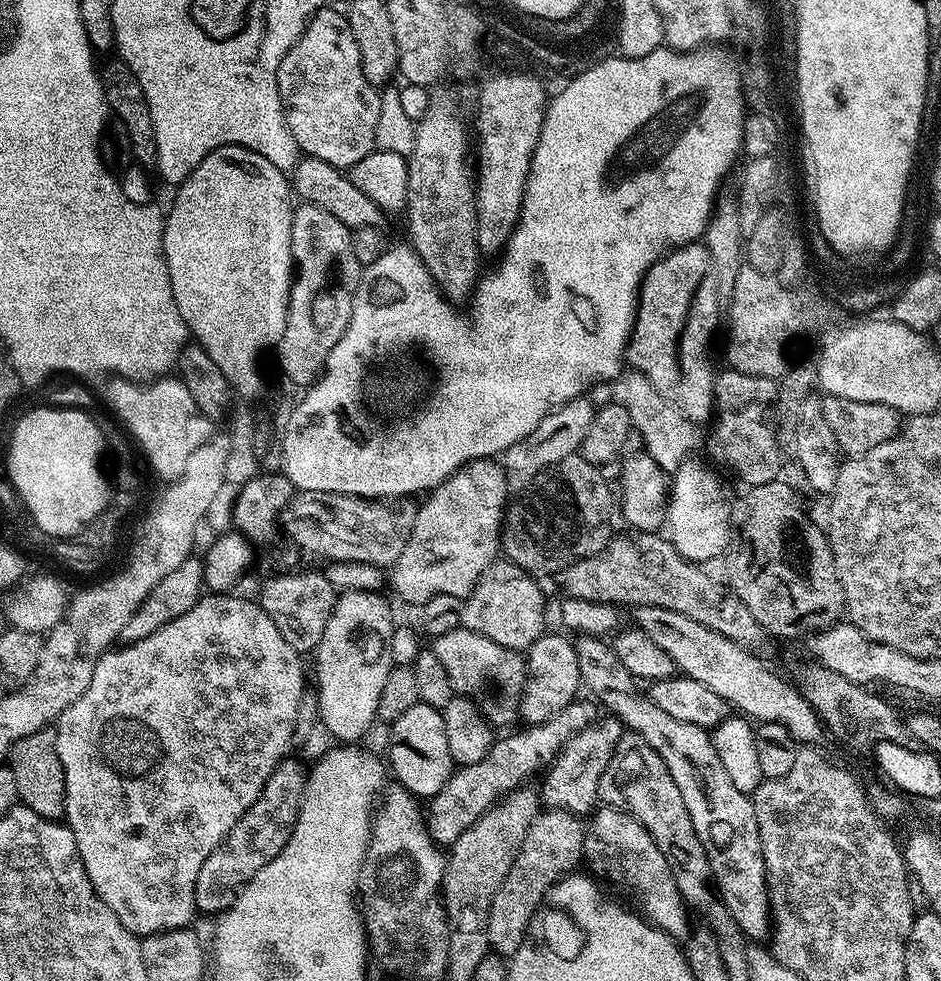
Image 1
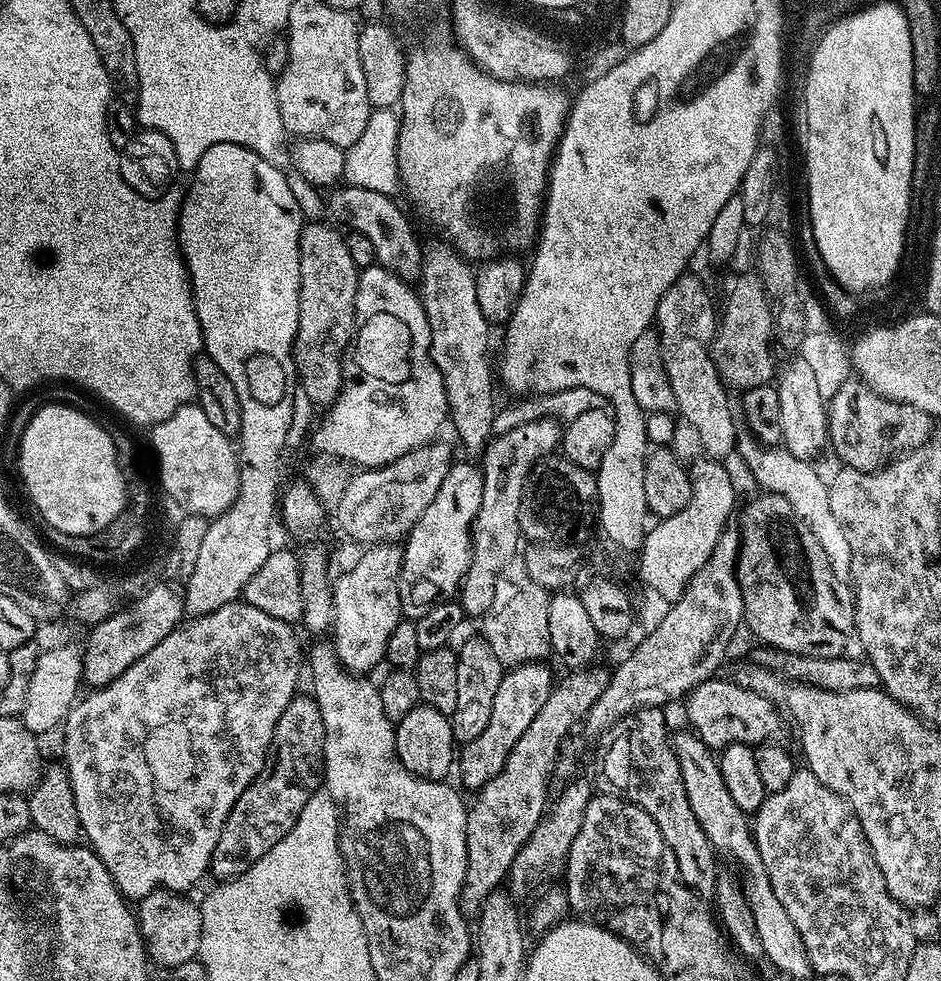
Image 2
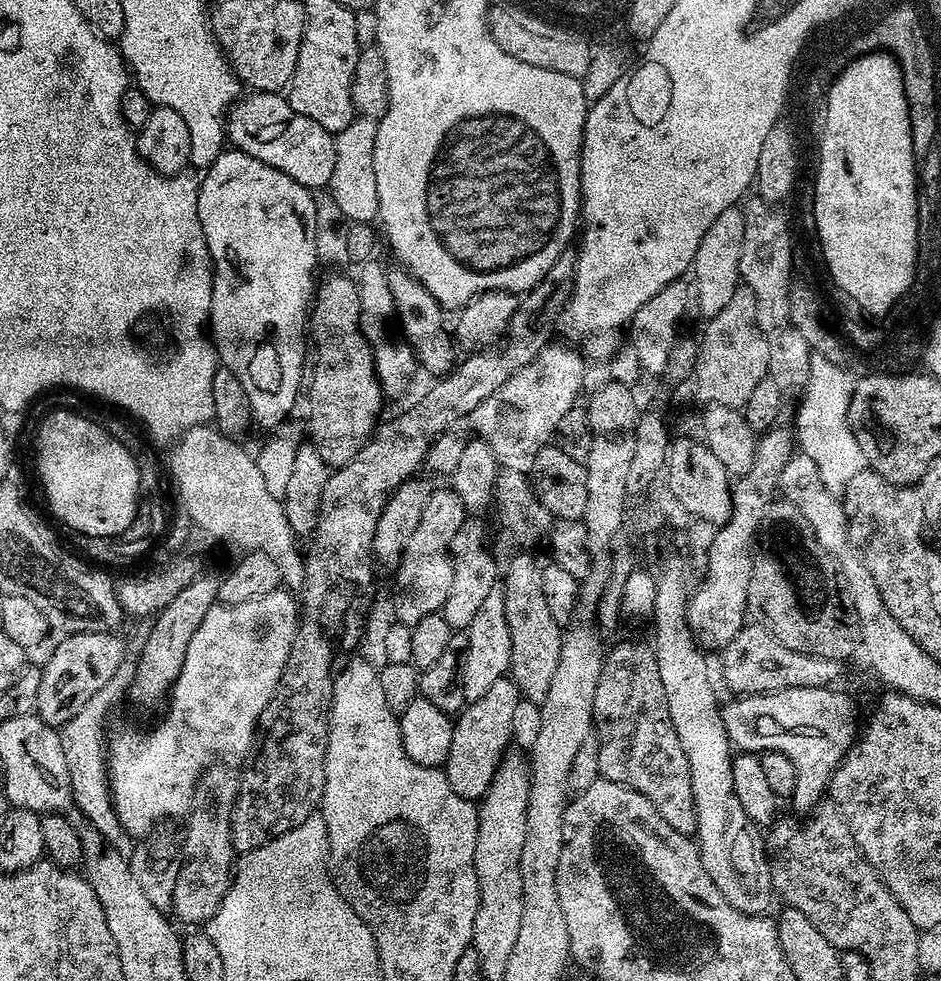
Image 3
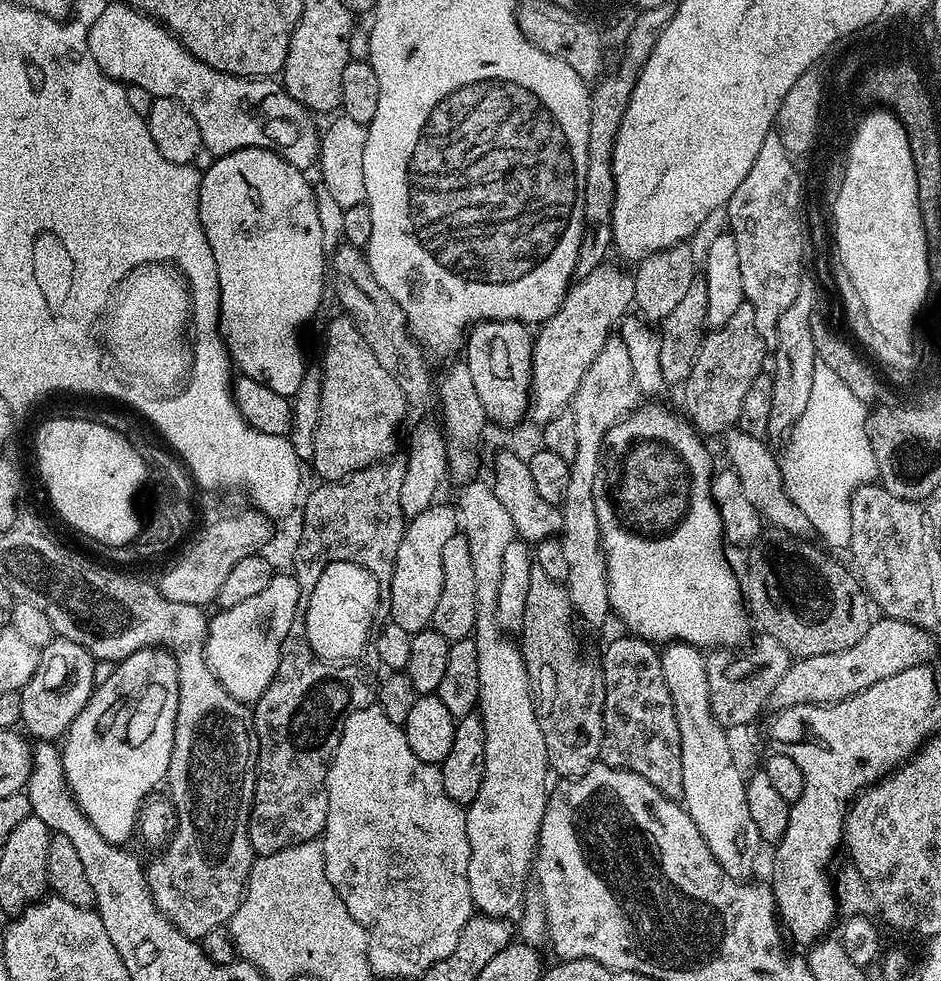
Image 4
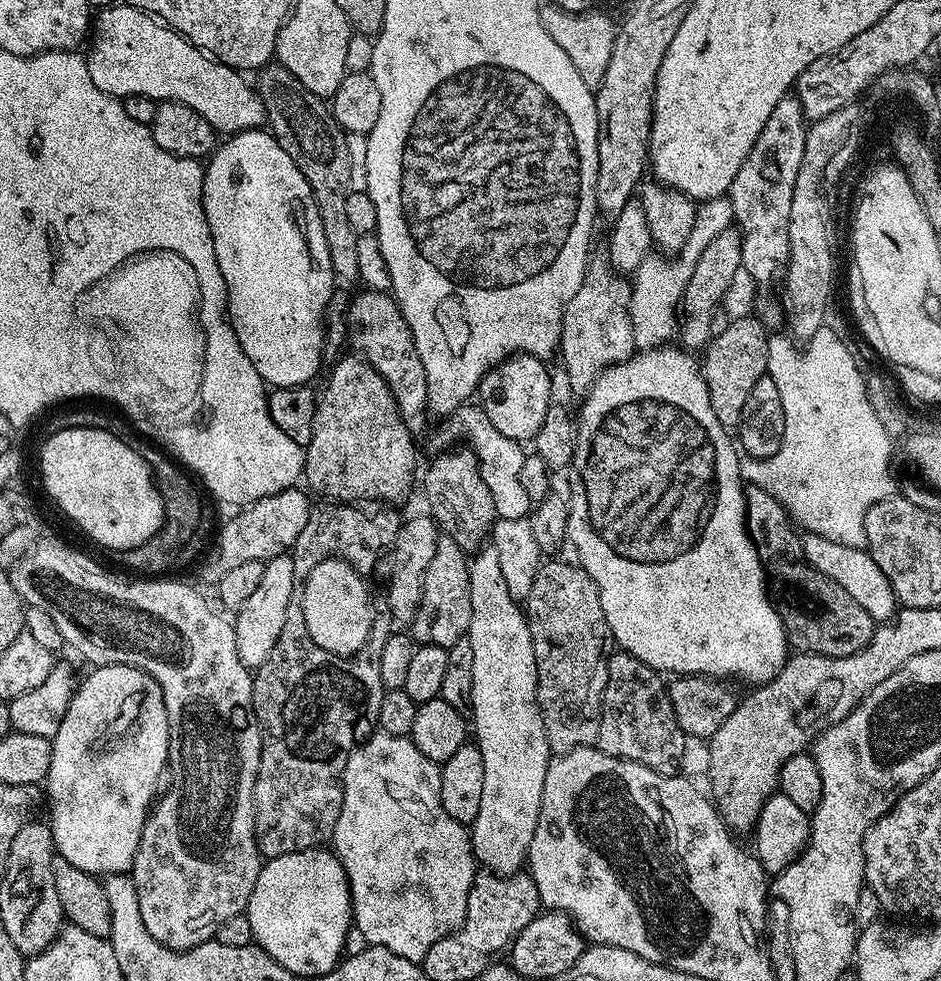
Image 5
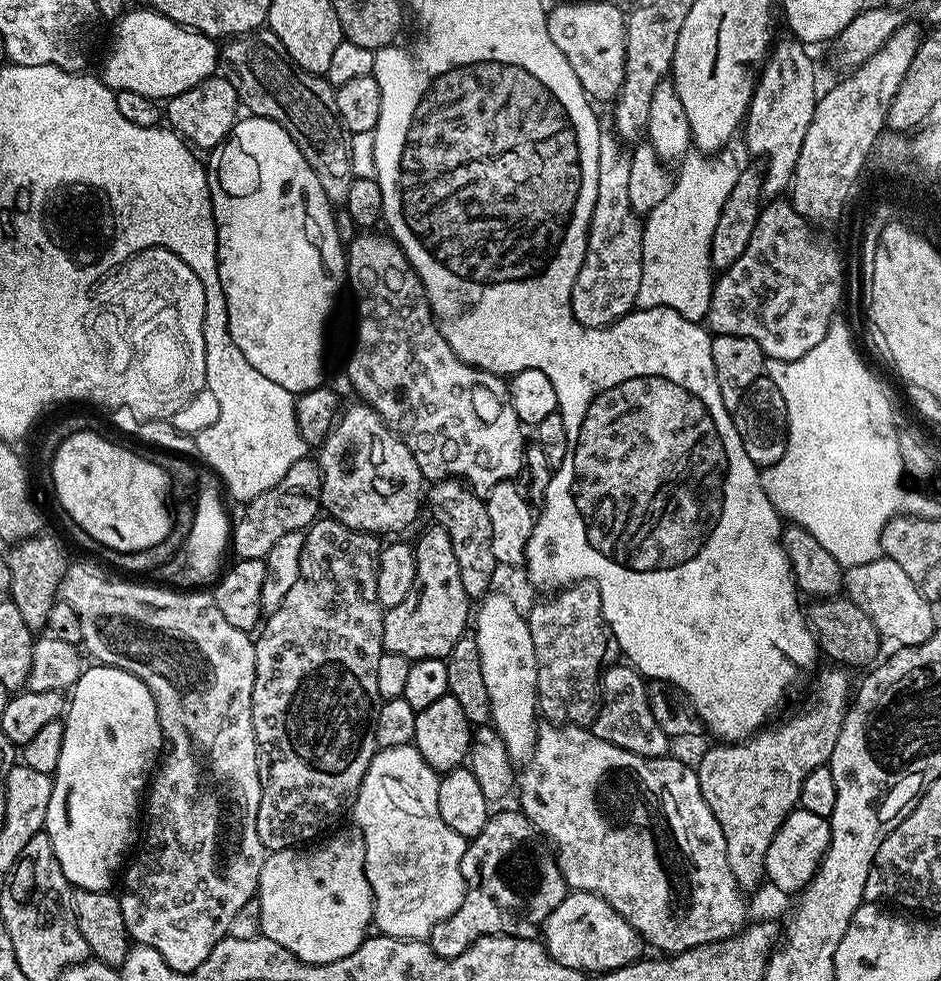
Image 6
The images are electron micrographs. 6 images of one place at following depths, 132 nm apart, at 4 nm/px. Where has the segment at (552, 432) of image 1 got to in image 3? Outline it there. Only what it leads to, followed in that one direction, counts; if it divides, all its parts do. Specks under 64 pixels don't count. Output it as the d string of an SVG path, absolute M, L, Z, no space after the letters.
M464 519L462 526L458 526L458 534L454 534L450 542L454 578L450 581L450 594L446 594L442 615L453 630L467 630L470 622L474 622L474 614L478 614L482 602L489 597L490 590L498 587L496 560L488 549L488 528L480 520L483 519Z

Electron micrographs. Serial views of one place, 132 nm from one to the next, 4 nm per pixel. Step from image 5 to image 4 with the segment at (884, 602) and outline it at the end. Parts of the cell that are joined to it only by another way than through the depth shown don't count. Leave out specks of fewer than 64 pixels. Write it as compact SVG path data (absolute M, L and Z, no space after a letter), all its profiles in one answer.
M739 430L729 431L723 440L724 452L728 455L727 463L738 474L738 482L742 482L742 491L745 492L750 506L758 510L761 521L767 522L773 528L781 528L786 534L794 534L801 538L811 537L813 531L810 518L806 518L806 514L798 510L798 506L784 489L780 461L777 455L773 455L767 448L769 445L761 437L751 436Z

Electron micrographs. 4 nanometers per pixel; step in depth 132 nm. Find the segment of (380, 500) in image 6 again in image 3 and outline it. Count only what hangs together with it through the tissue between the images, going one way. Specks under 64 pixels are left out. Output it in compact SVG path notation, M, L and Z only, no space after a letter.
M343 271L333 272L336 272L333 276L319 281L310 305L310 344L316 347L316 357L313 360L311 357L310 379L306 384L306 432L325 464L339 466L351 462L376 431L381 419L382 389L376 376L374 349L360 328L356 281L351 275L343 276L340 273Z

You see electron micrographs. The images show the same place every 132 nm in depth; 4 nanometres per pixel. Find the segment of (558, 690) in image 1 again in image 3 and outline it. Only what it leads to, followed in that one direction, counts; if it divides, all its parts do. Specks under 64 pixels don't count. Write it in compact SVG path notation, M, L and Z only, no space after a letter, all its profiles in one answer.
M510 678L494 682L490 690L478 700L473 700L455 717L450 738L450 754L442 771L454 786L454 794L473 802L483 800L490 782L500 765L500 759L509 751L508 739L516 724L516 711L522 697L518 686Z

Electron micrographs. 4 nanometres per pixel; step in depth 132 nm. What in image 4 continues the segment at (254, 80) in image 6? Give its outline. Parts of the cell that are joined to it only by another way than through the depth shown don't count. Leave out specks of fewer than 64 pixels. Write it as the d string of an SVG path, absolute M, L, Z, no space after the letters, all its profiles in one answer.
M341 243L331 253L330 280L336 283L336 296L344 307L341 309L358 327L359 334L386 374L394 378L402 390L407 402L407 421L412 424L421 423L427 417L425 415L431 404L434 404L434 384L430 382L425 353L413 338L402 308L379 286L363 251L350 244Z

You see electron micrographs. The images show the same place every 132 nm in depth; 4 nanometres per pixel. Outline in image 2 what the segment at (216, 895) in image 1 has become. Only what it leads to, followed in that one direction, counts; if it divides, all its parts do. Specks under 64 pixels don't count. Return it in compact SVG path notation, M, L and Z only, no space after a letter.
M297 694L282 710L282 718L278 718L278 726L274 726L270 759L260 772L259 780L234 802L230 814L226 818L226 826L222 826L222 834L218 834L218 846L214 846L214 854L210 865L211 875L223 882L233 876L240 876L270 846L278 846L290 830L294 830L294 822L298 822L298 814L302 814L302 806L310 802L310 798L321 787L324 774L324 727L322 714L316 705L316 697L311 694Z

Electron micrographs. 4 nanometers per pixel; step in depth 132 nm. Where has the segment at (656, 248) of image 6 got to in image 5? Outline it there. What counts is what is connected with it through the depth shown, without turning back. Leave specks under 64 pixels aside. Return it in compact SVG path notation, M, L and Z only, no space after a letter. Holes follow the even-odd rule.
M727 195L715 196L712 200L703 201L697 207L694 218L694 228L690 236L680 248L673 264L667 264L665 257L660 254L649 254L644 257L640 267L634 273L631 281L632 297L628 313L634 326L634 342L637 349L658 348L669 343L671 336L678 332L678 309L681 307L686 290L686 282L690 274L694 274L694 262L702 258L702 250L710 246L713 238L718 238L722 230L733 227L732 202ZM656 255L656 256L655 256ZM664 259L664 260L663 260ZM636 279L636 280L635 280Z

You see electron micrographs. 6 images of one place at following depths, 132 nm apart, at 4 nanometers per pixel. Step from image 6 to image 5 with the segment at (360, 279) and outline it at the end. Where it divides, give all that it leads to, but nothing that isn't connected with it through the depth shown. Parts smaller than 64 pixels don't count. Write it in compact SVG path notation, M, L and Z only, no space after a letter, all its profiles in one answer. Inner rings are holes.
M387 291L360 292L352 300L348 308L348 320L352 323L352 344L357 353L368 361L374 370L386 382L396 399L400 416L406 426L414 434L420 434L424 428L426 405L428 403L428 383L426 370L422 366L422 358L418 358L418 350L414 346L414 338L410 334L410 326L400 312L395 299ZM461 406L447 417L441 423L444 425L433 434L433 442L444 444L440 446L452 446L457 442L463 442L471 448L480 463L482 482L486 482L486 490L490 490L490 494L494 498L494 510L499 519L527 517L534 507L534 502L526 494L526 490L522 490L520 475L526 452L525 449L520 449L523 448L521 441L506 438L506 434L502 434L495 428L494 422L490 422L490 418L486 418L483 408L468 407L472 406Z

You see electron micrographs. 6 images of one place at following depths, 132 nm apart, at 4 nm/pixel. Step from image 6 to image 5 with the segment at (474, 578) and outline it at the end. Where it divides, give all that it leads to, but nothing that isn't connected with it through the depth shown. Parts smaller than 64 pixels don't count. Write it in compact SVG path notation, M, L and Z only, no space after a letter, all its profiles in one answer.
M456 446L451 450L444 450L440 457L428 468L428 473L423 473L422 484L424 480L424 496L428 499L430 515L436 521L436 527L440 529L443 535L454 538L458 546L464 552L472 554L481 547L480 539L487 537L491 533L492 525L496 523L498 517L494 510L494 498L490 490L486 490L486 482L482 482L480 473L480 463L474 455L471 448L467 446Z

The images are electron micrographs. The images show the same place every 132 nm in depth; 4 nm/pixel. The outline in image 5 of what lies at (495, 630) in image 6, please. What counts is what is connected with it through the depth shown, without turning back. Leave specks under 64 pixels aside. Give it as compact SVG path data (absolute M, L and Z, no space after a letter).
M484 546L471 557L468 566L468 581L470 582L470 626L466 639L470 642L470 650L474 653L474 694L472 695L472 711L470 713L470 728L474 733L474 743L482 754L482 806L478 806L478 818L470 826L472 838L472 853L476 855L477 865L484 864L489 869L489 873L501 876L517 875L525 867L530 842L534 838L534 830L538 826L538 814L542 806L542 790L546 782L546 770L550 759L550 749L546 730L542 722L540 713L540 703L536 700L536 687L538 686L538 666L534 662L534 642L530 638L530 626L525 609L521 607L517 600L510 598L510 590L506 590L506 577L502 574L502 566L498 562L498 550L491 546Z

